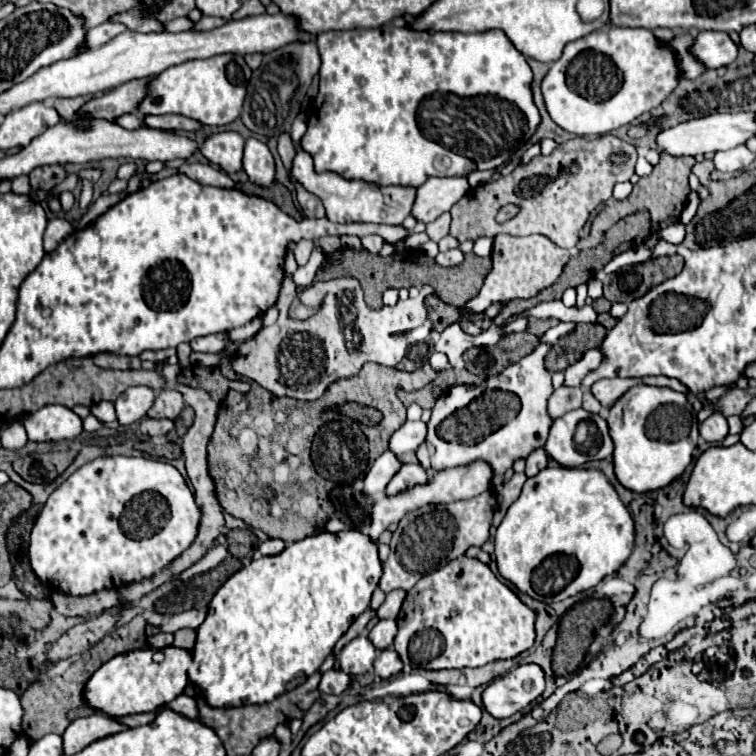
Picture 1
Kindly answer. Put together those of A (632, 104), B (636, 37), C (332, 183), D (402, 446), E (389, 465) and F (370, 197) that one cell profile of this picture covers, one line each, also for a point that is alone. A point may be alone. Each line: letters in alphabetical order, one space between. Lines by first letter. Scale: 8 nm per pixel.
A B
C F
D
E

